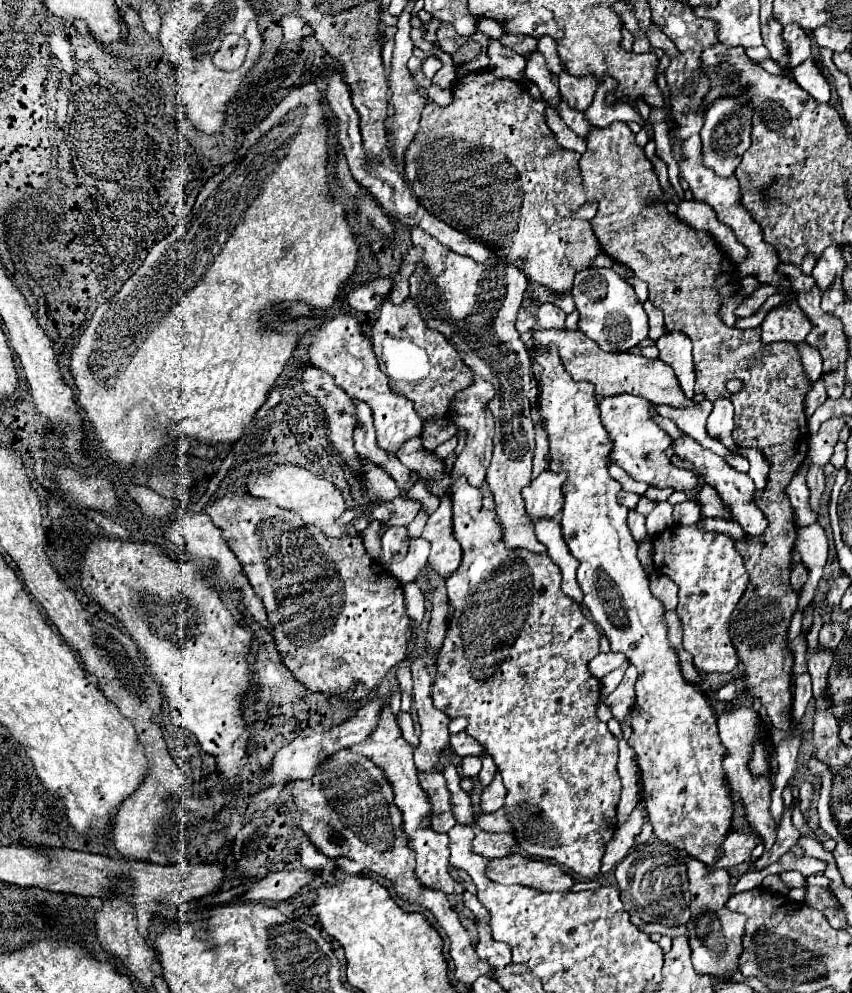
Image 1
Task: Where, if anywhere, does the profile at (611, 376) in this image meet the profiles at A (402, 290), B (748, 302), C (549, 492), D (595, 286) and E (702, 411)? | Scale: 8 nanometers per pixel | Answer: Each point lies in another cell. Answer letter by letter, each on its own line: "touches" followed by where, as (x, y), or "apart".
A: apart
B: apart
C: apart
D: touches (598, 344)
E: touches (674, 406)

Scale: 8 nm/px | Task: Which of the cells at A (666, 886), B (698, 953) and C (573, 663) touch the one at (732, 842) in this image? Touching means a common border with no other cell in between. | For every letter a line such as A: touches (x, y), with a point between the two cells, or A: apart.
A: apart
B: touches (720, 868)
C: apart

